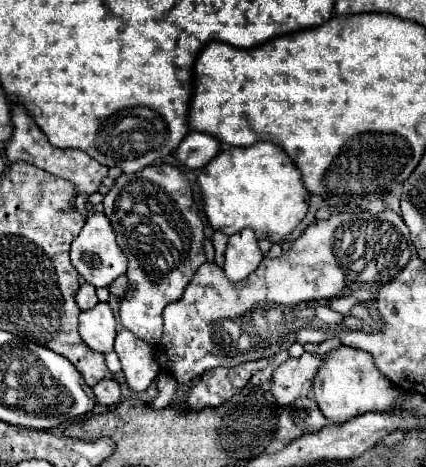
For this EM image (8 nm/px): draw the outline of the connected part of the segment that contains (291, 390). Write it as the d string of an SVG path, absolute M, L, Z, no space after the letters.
M303 352L301 358L289 358L273 372L273 394L279 404L291 404L301 396L309 396L313 380L323 364L323 356Z

